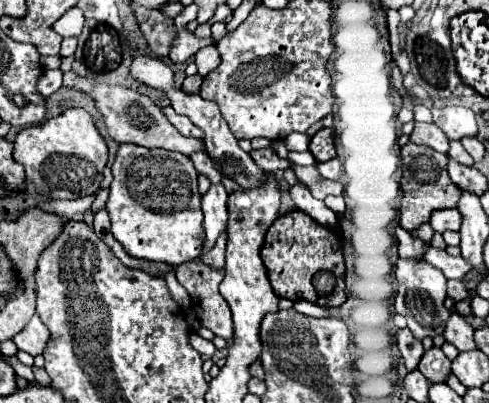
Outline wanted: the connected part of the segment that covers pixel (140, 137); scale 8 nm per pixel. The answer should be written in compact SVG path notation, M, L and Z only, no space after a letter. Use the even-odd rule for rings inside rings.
M73 71L63 75L63 85L75 85L75 87L81 87L83 91L89 91L89 95L93 95L99 111L105 117L107 131L117 143L135 143L135 145L143 145L143 147L161 147L161 149L169 149L169 151L179 151L183 155L193 155L195 151L205 149L203 139L181 135L167 121L167 117L161 113L161 109L149 97L145 97L145 95L133 91L133 89L117 87L117 85L95 85L89 79L77 79L77 75Z

